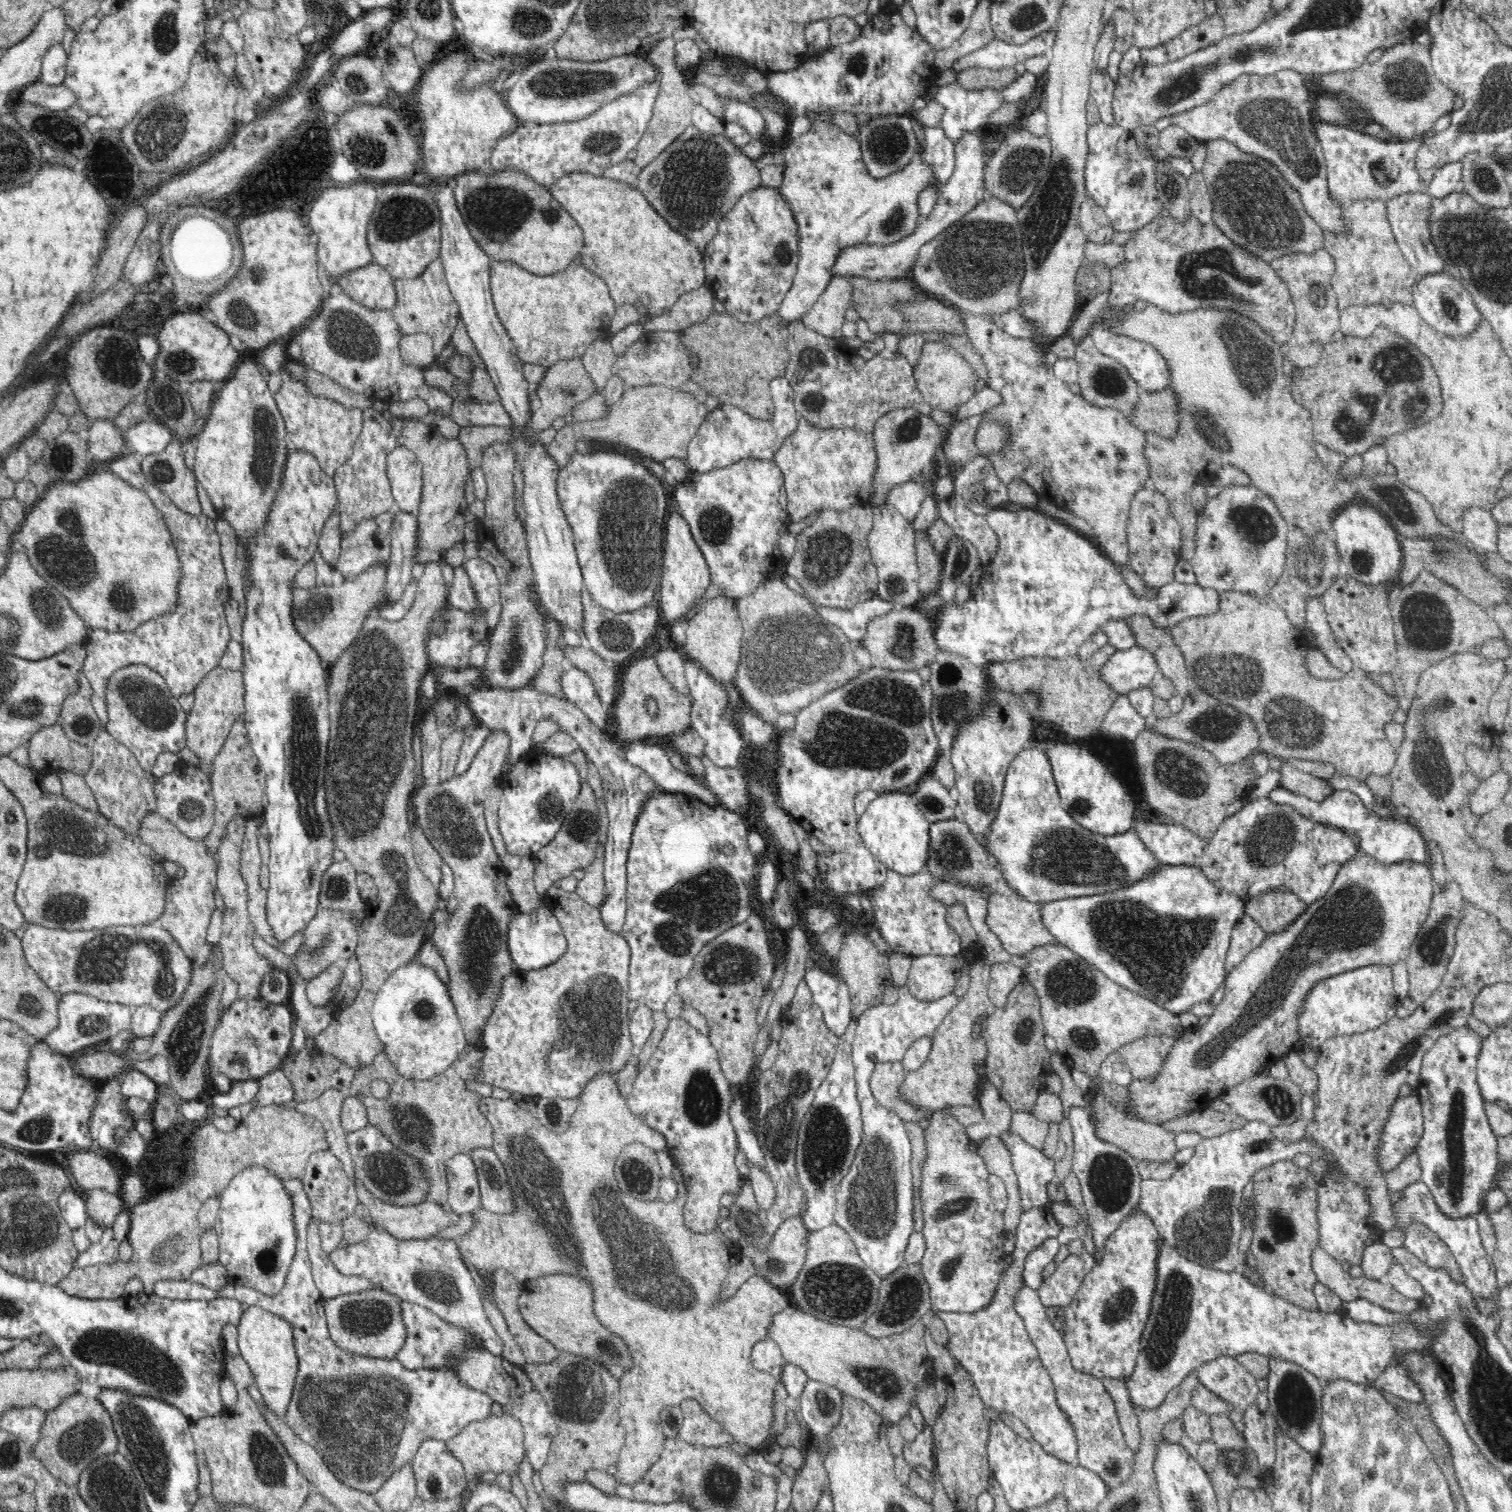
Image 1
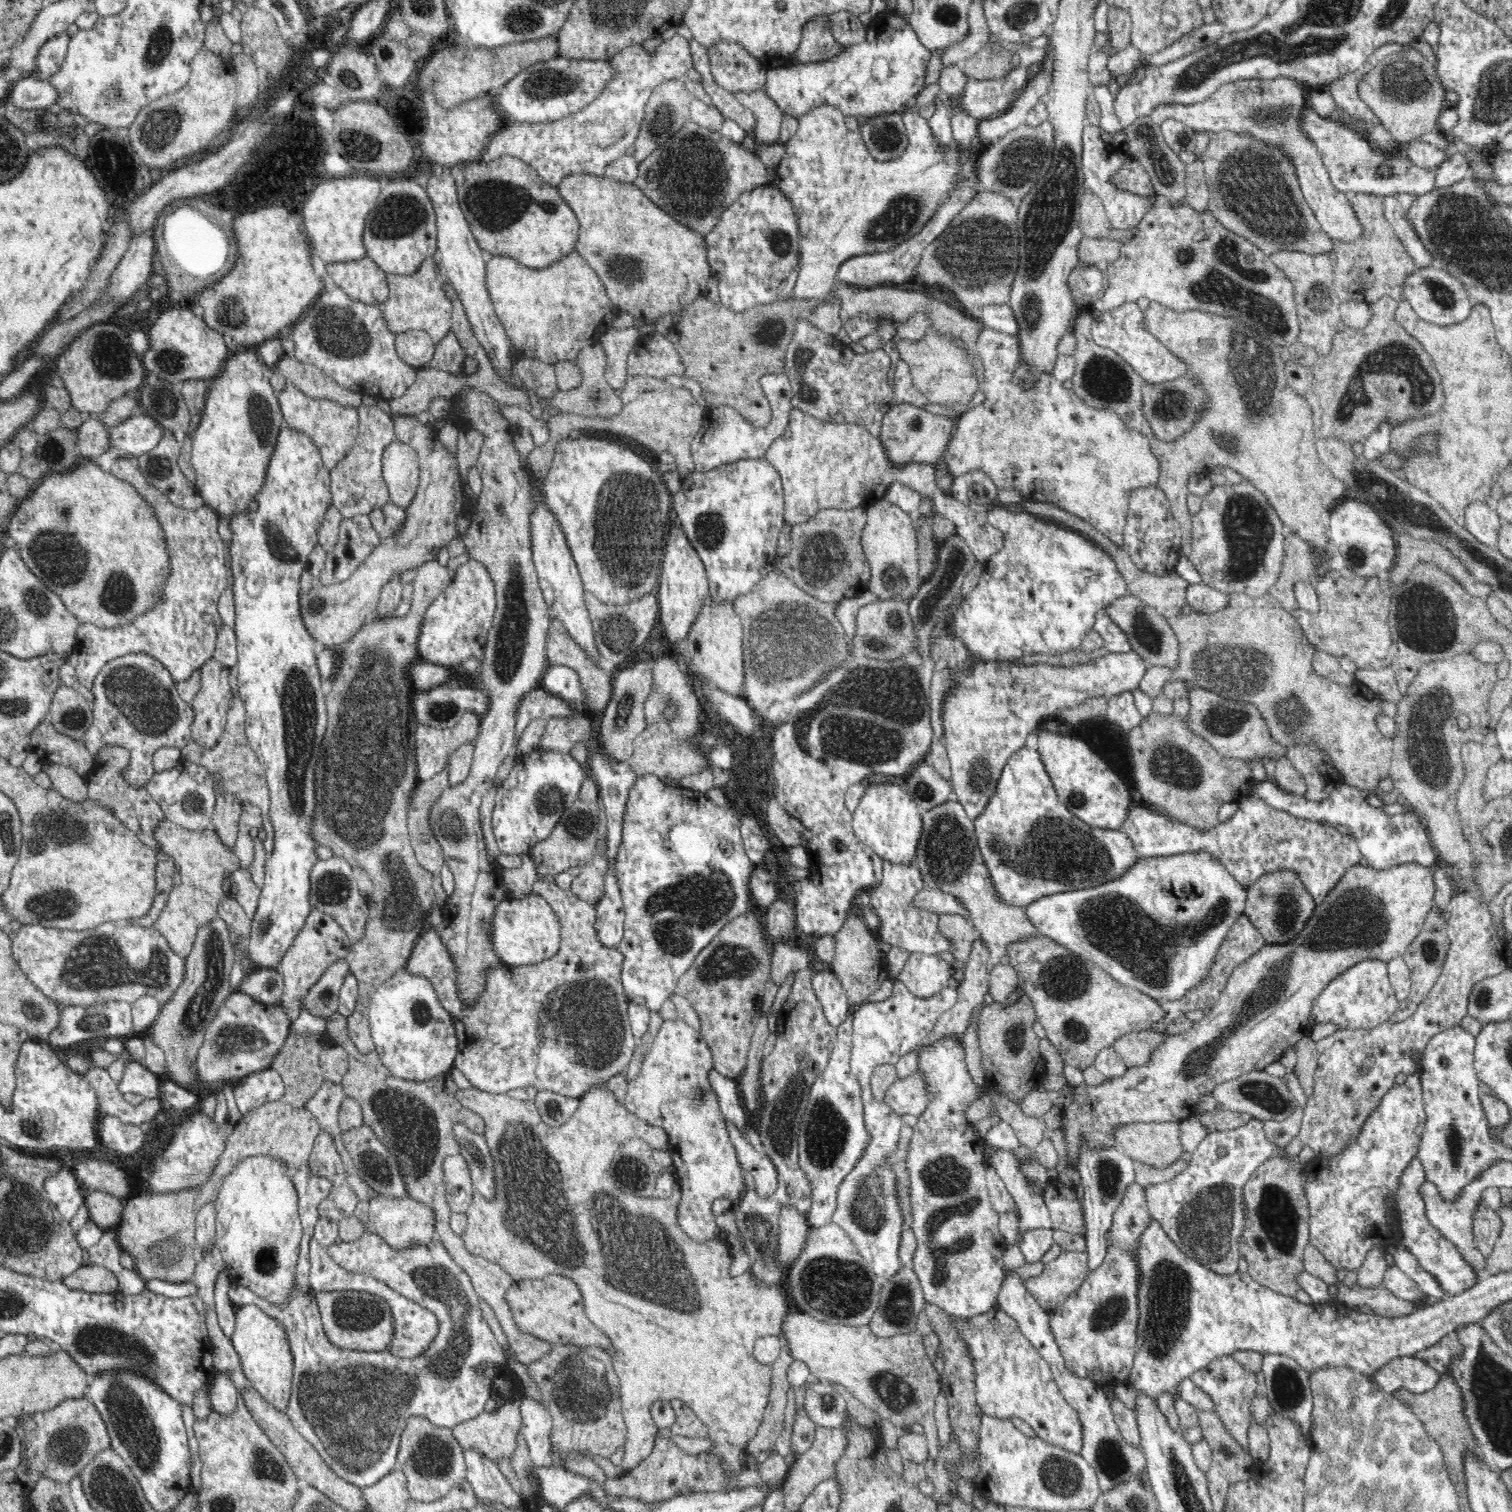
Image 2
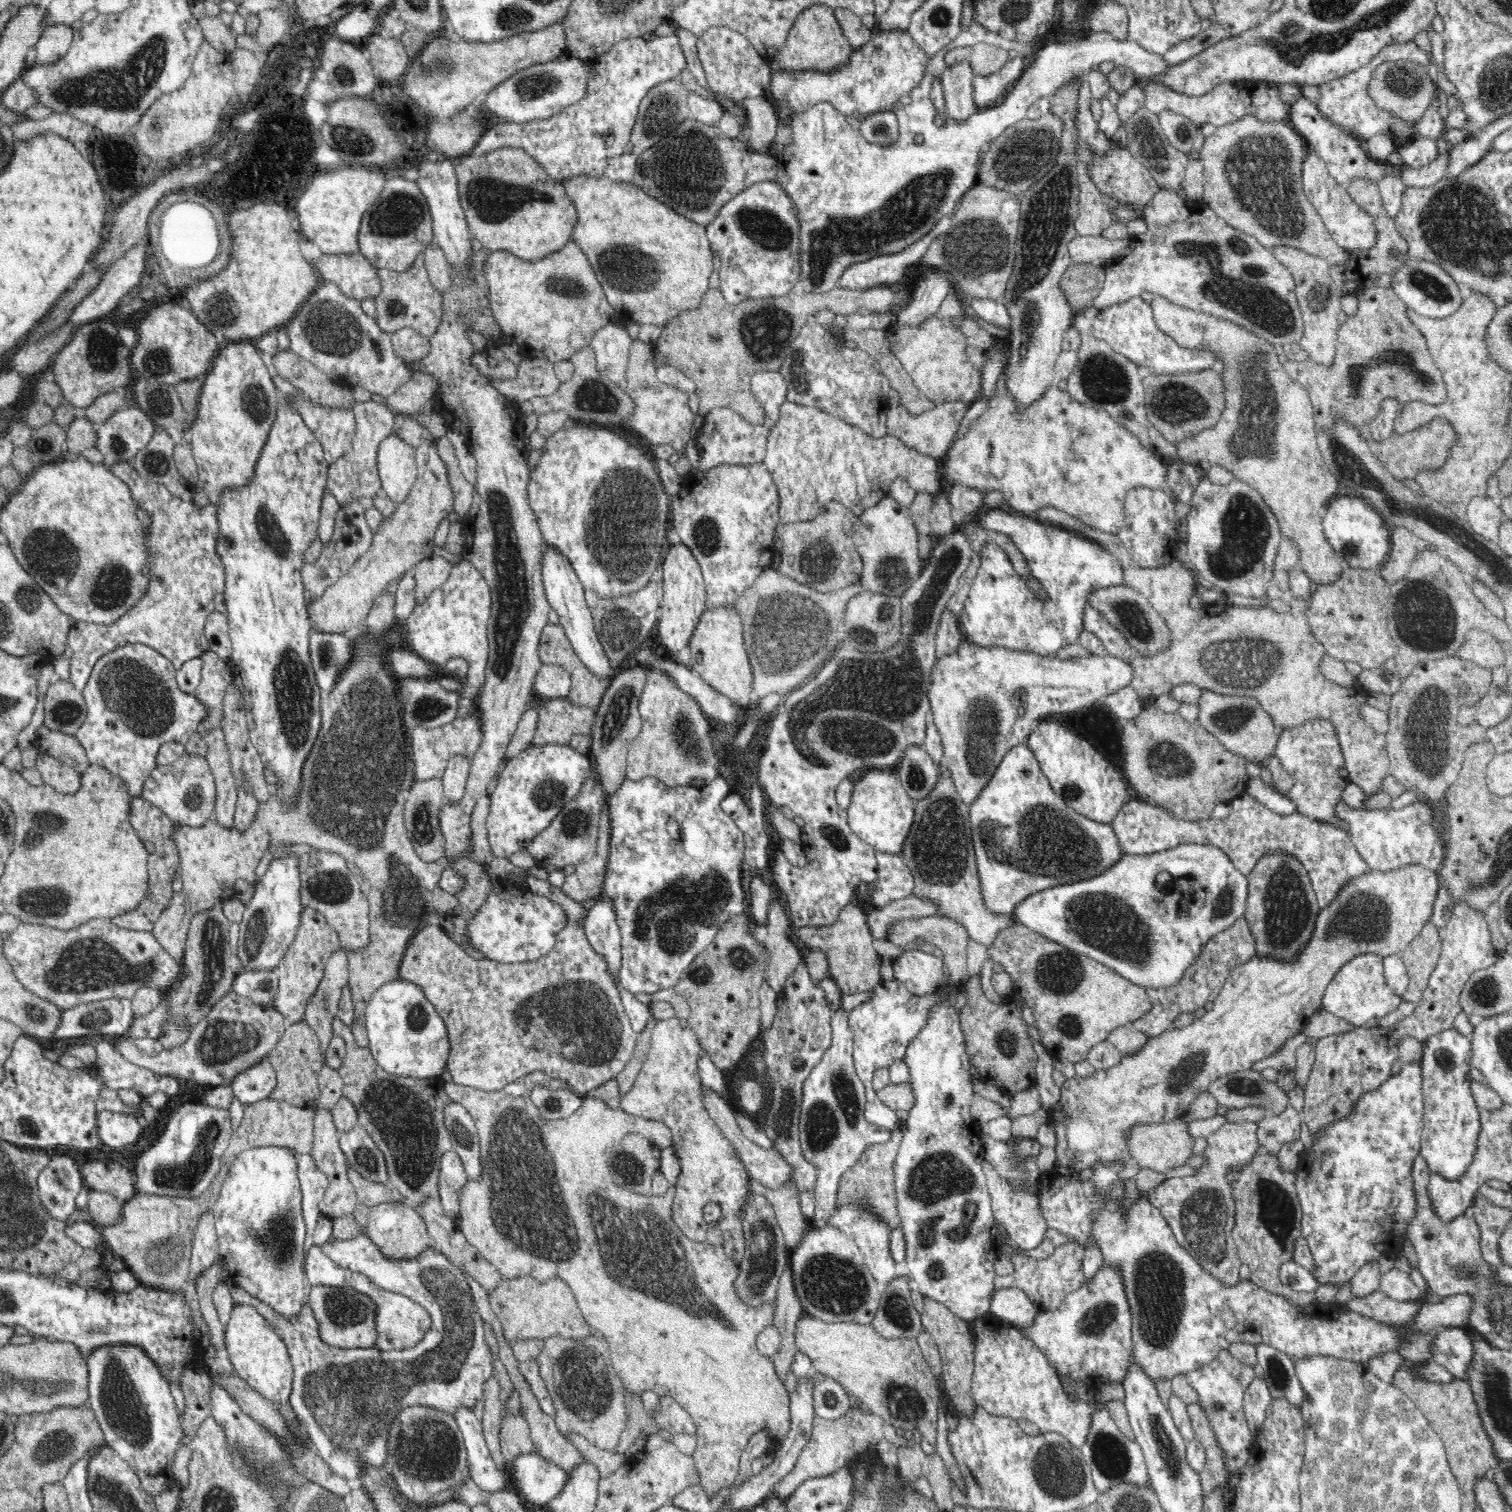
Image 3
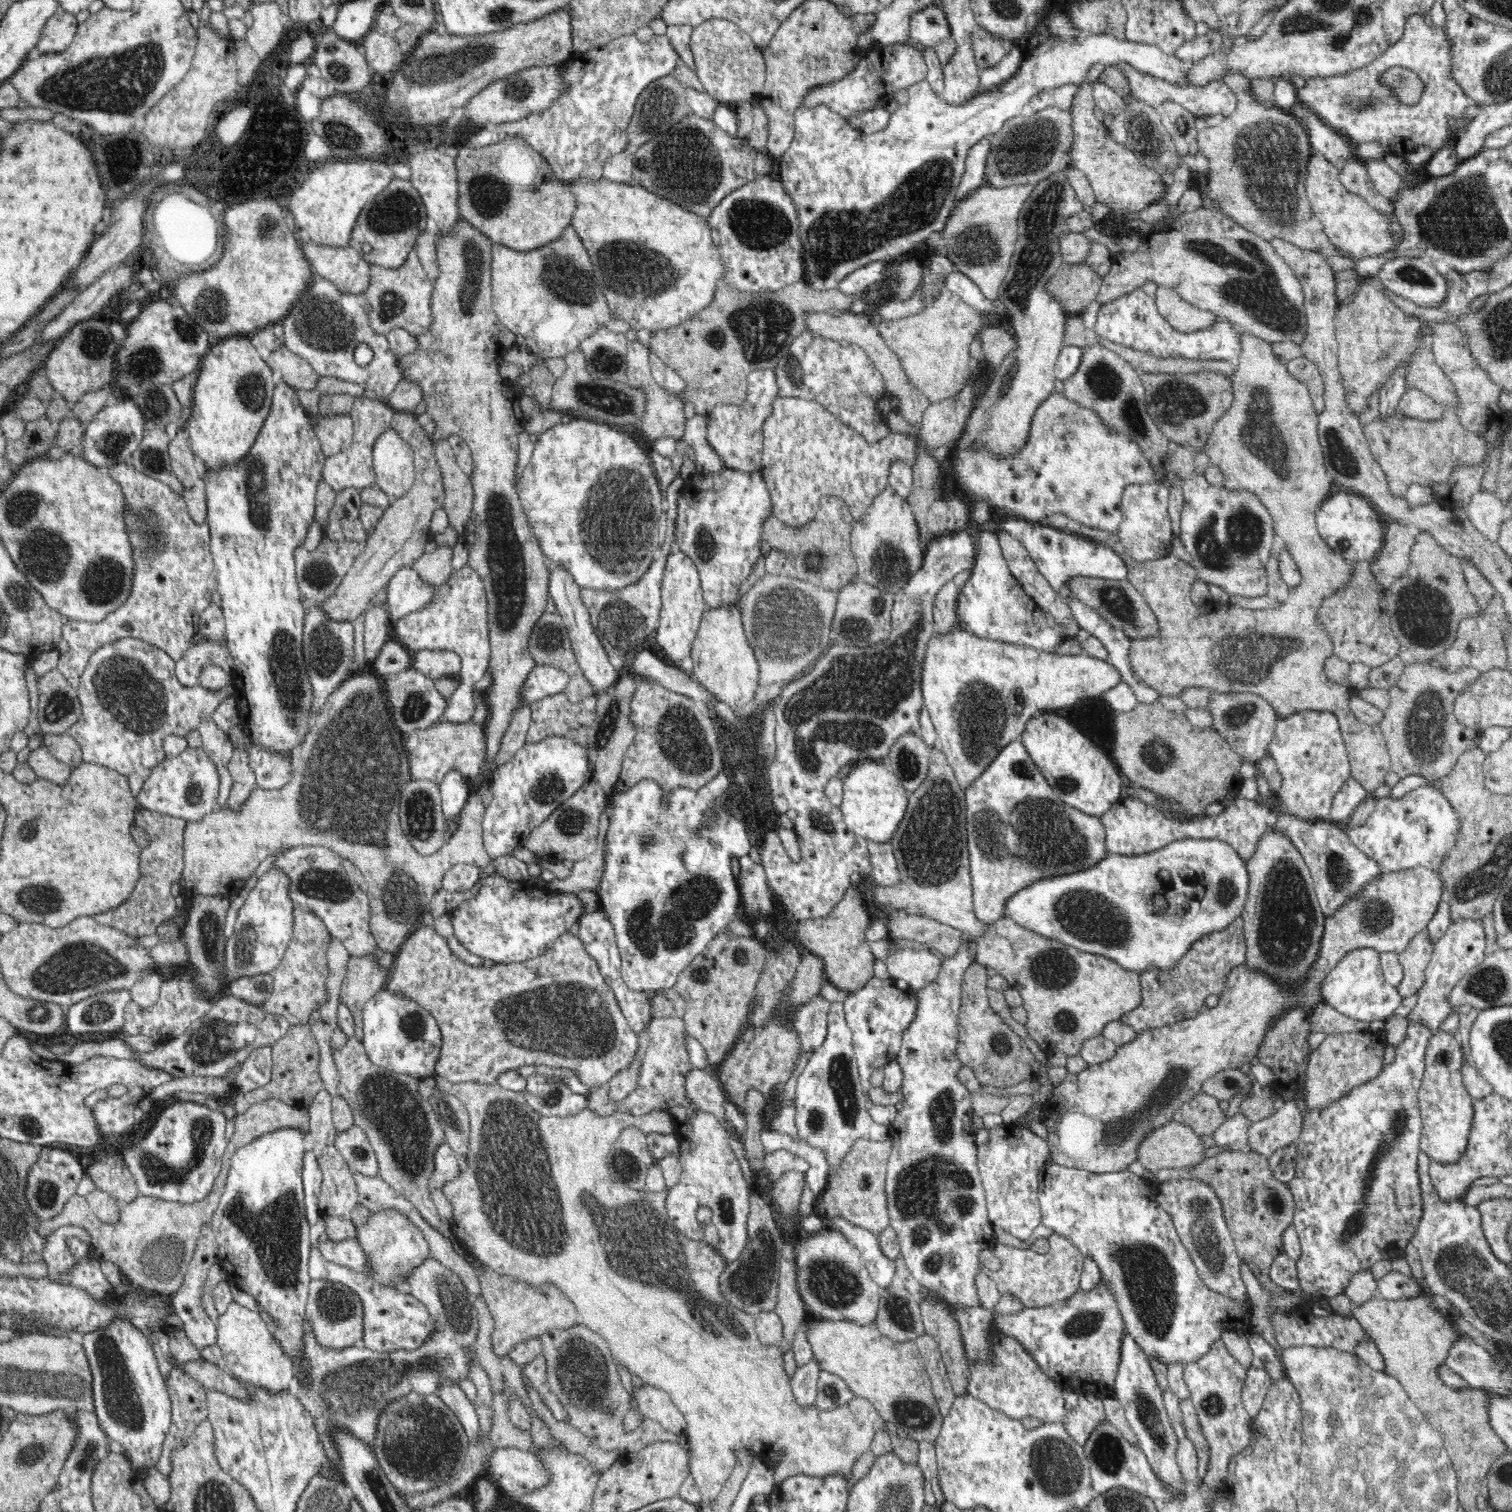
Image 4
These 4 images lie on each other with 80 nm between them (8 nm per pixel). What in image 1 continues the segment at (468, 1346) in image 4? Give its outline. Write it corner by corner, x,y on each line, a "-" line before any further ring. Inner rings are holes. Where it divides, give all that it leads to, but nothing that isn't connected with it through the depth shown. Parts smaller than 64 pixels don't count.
290,1178
283,1183
294,1209
296,1254
280,1294
265,1296
249,1287
233,1284
214,1292
195,1278
182,1281
159,1279
153,1293
180,1300
236,1299
244,1306
259,1306
288,1321
294,1333
299,1366
284,1421
321,1454
324,1464
342,1484
374,1494
394,1470
401,1467
400,1460
402,1464
406,1462
404,1456
400,1456
400,1448
404,1448
402,1442
408,1446
412,1444
414,1454
418,1442
426,1438
447,1441
466,1426
492,1416
494,1401
487,1394
462,1384
453,1367
412,1371
396,1359
361,1358
337,1346
330,1338
324,1300
311,1274
307,1234
308,1226
314,1220
312,1206
301,1178
-
316,1221
316,1224
322,1249
330,1256
340,1275
367,1279
375,1289
387,1291
409,1303
424,1305
448,1323
468,1329
489,1354
502,1356
502,1339
490,1324
478,1283
464,1265
458,1242
436,1237
397,1240
384,1230
373,1227
364,1242
339,1248
344,1239
342,1224
323,1221

